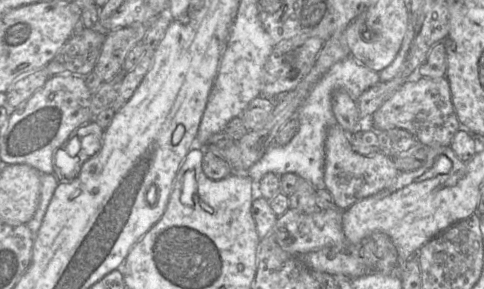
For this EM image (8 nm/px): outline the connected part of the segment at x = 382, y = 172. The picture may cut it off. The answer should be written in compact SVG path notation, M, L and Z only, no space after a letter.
M337 123L328 129L325 140L324 184L337 208L346 210L356 202L379 193L389 187L398 174L399 170L392 158L381 152L372 156L363 156L353 150L350 134Z

